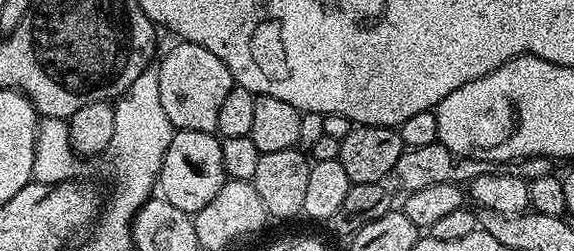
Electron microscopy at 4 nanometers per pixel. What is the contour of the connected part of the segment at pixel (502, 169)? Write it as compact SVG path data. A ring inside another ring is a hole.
M436 140L425 147L404 149L395 165L393 178L396 178L404 186L404 191L410 192L417 188L429 188L429 184L449 184L452 182L454 186L463 186L477 180L477 176L485 175L517 176L519 179L530 182L533 179L539 179L541 176L552 173L555 168L553 166L552 159L545 157L527 157L516 159L513 162L498 163L495 161L473 160L449 152L449 148L445 148Z

